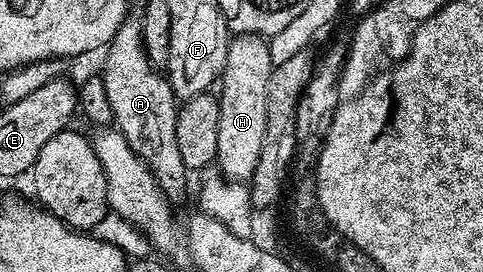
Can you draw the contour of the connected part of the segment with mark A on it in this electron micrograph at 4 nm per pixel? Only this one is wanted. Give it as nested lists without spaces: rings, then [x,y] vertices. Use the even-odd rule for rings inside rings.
[[[129,17],[114,33],[108,42],[104,55],[104,72],[102,78],[106,85],[106,97],[110,97],[112,123],[115,130],[126,137],[126,141],[134,153],[154,173],[156,183],[160,186],[169,200],[176,198],[188,187],[190,172],[182,161],[182,153],[178,150],[176,136],[176,113],[178,100],[172,92],[172,86],[167,78],[160,75],[157,68],[148,60],[142,37],[140,19]]]

